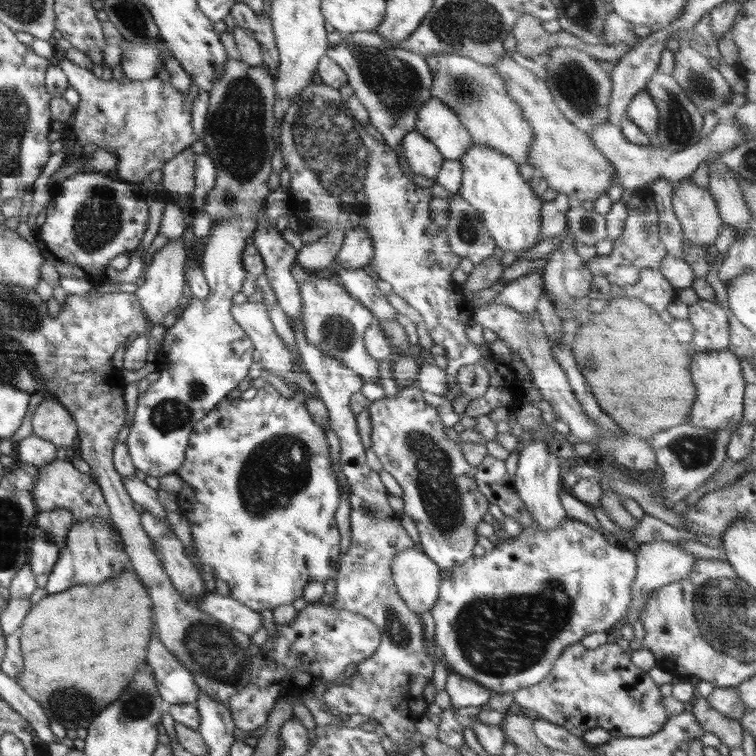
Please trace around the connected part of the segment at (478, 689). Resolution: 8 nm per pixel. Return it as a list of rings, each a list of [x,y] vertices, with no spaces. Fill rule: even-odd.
[[[449,672],[446,688],[444,691],[449,695],[451,704],[455,709],[466,707],[482,707],[494,696],[492,690],[480,684]]]

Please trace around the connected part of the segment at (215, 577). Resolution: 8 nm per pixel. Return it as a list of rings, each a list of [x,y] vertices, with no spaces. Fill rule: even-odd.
[[[265,384],[257,390],[256,396],[251,399],[224,399],[204,415],[194,425],[190,434],[188,446],[185,448],[185,462],[181,468],[174,472],[182,478],[181,493],[176,494],[176,504],[180,513],[186,516],[190,524],[194,558],[200,562],[199,573],[206,586],[206,590],[213,592],[216,582],[222,580],[228,584],[231,595],[240,603],[255,611],[274,609],[280,604],[292,604],[294,600],[303,596],[304,587],[310,581],[326,582],[329,578],[336,578],[340,553],[340,532],[334,520],[334,514],[341,497],[337,476],[329,458],[329,444],[325,431],[312,420],[304,402],[297,398],[282,397],[271,384]]]

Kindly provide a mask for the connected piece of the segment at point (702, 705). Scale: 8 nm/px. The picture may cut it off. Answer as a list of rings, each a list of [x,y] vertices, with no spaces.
[[[699,695],[692,706],[692,712],[694,719],[705,733],[714,734],[728,748],[742,748],[743,727],[740,722],[718,712],[706,701],[706,698]]]

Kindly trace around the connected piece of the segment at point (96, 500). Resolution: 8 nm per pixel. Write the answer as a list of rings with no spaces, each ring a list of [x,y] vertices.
[[[56,460],[38,470],[38,480],[32,490],[34,504],[40,512],[50,512],[58,508],[66,508],[72,511],[74,523],[80,523],[92,517],[110,517],[109,508],[106,504],[100,486],[94,478],[82,473],[72,465],[70,461]]]

